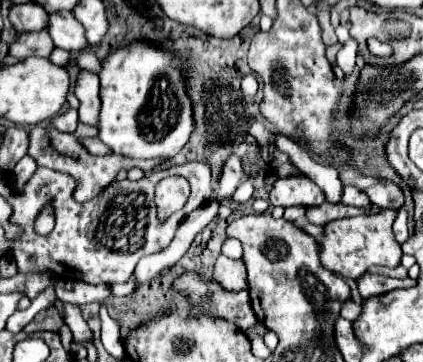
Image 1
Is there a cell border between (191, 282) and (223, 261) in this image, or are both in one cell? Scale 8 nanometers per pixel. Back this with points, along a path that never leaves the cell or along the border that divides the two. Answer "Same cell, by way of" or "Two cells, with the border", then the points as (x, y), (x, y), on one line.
Two cells, with the border (212, 277), (214, 278), (214, 281), (217, 281), (218, 283), (220, 283), (222, 287), (225, 287), (230, 291), (241, 291), (244, 289), (248, 290)

